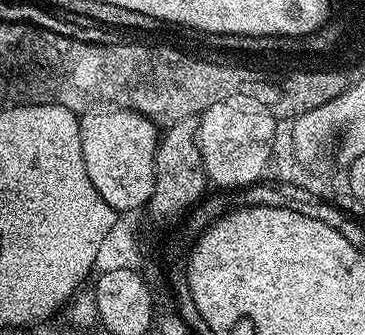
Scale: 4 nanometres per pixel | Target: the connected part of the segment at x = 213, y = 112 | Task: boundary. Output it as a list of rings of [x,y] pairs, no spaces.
[[[244,97],[230,98],[214,104],[199,115],[199,120],[202,164],[213,187],[232,192],[259,183],[265,177],[263,174],[267,172],[268,161],[272,158],[278,126],[270,109]]]

